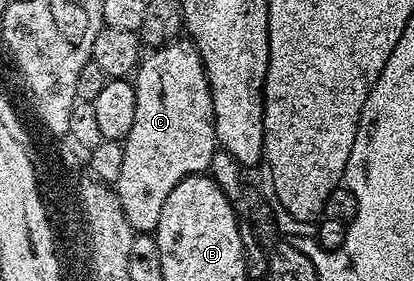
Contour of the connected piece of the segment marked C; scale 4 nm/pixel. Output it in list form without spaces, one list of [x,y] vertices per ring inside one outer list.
[[[190,41],[167,42],[145,54],[134,72],[134,125],[123,140],[122,171],[114,190],[133,232],[155,232],[166,197],[186,177],[207,172],[218,150],[212,94],[204,66]]]

